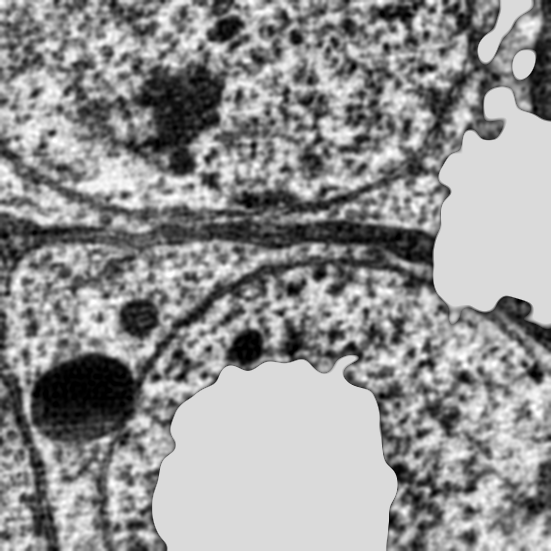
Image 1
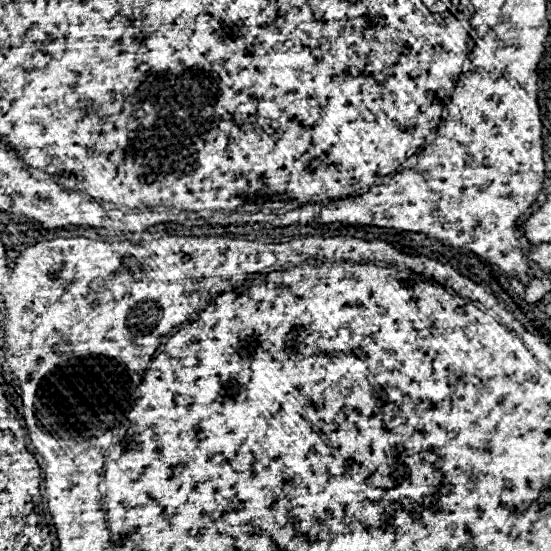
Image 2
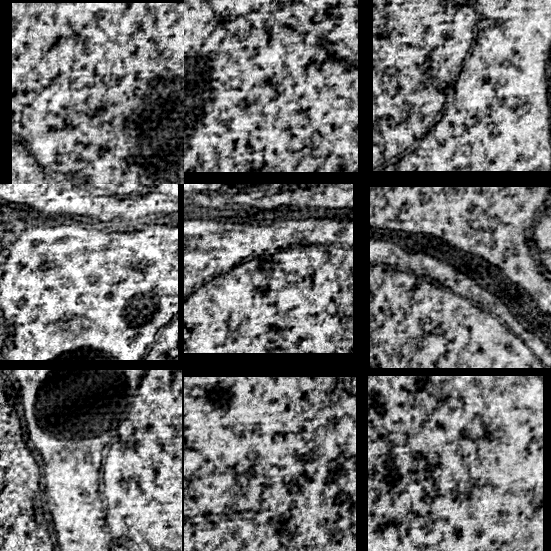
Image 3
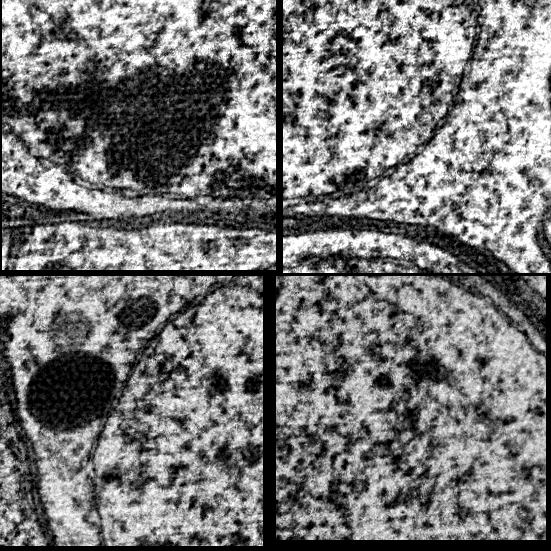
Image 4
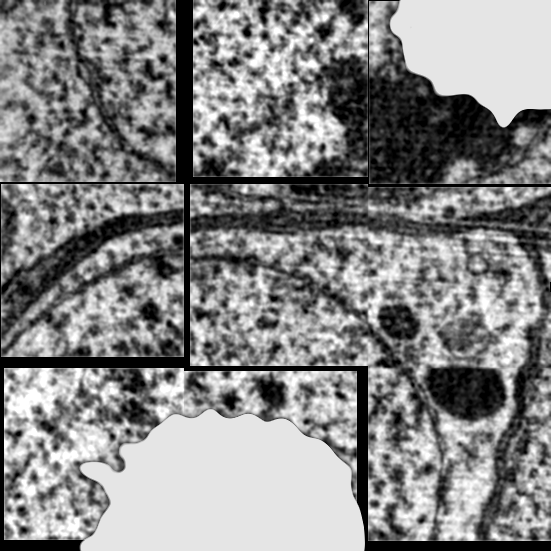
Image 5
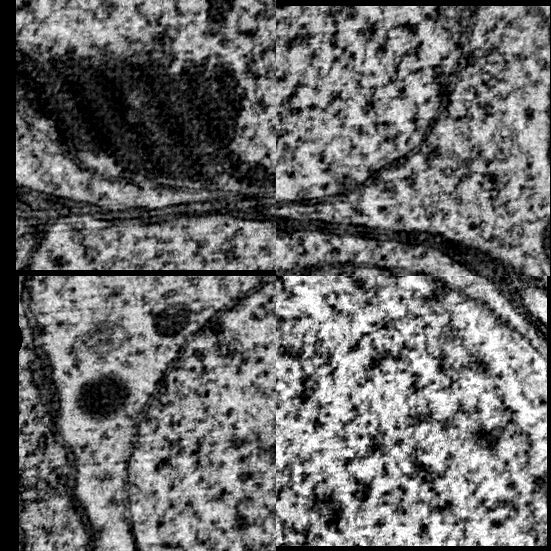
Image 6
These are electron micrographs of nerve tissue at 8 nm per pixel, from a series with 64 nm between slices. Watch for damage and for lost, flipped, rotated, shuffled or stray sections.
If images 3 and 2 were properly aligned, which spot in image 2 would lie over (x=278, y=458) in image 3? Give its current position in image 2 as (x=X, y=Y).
(x=290, y=449)

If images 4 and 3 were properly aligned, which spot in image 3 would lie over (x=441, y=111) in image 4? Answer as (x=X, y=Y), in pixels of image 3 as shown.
(x=439, y=101)

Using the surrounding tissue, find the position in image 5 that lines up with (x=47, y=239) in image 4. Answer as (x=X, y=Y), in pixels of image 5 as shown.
(x=505, y=247)

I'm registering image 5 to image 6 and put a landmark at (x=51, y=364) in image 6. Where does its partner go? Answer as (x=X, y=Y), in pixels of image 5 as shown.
(x=518, y=367)

